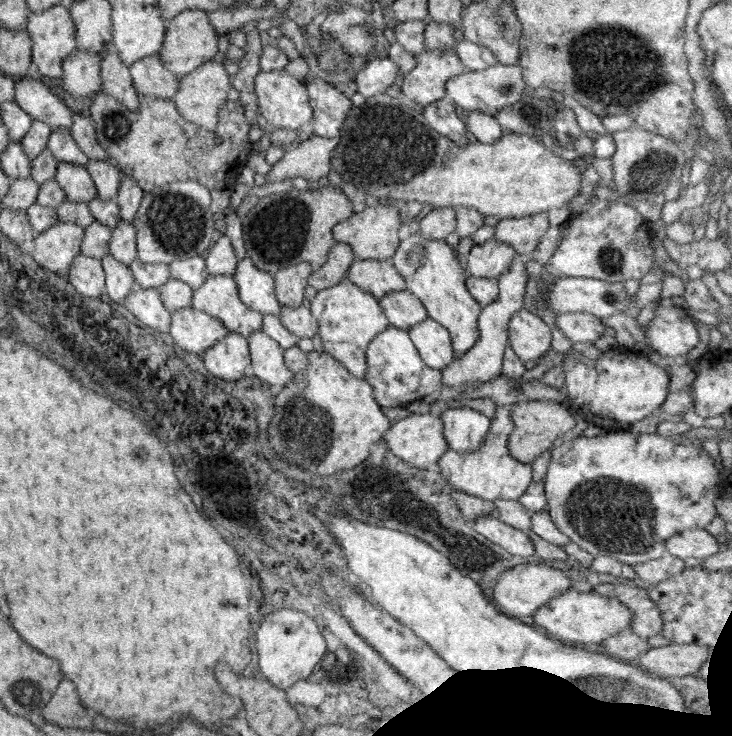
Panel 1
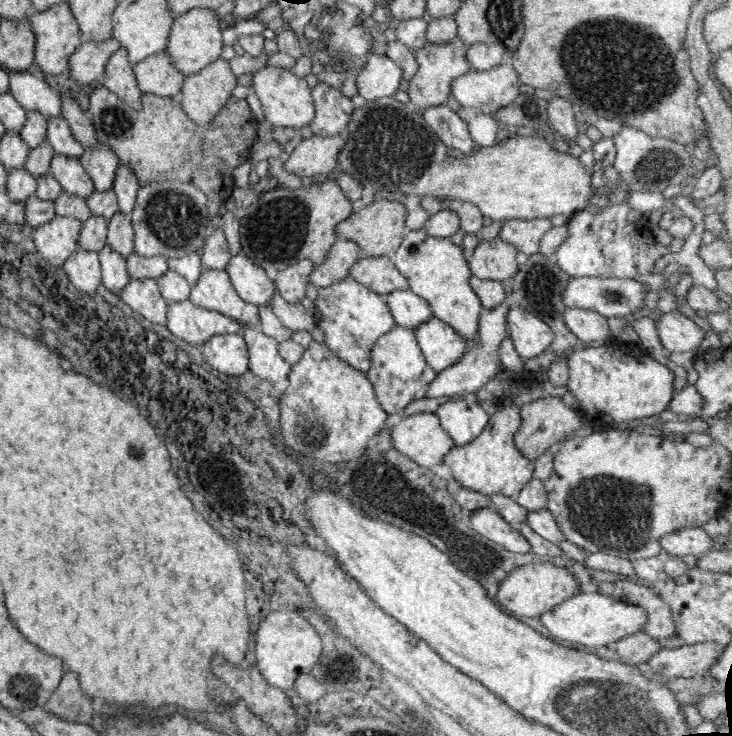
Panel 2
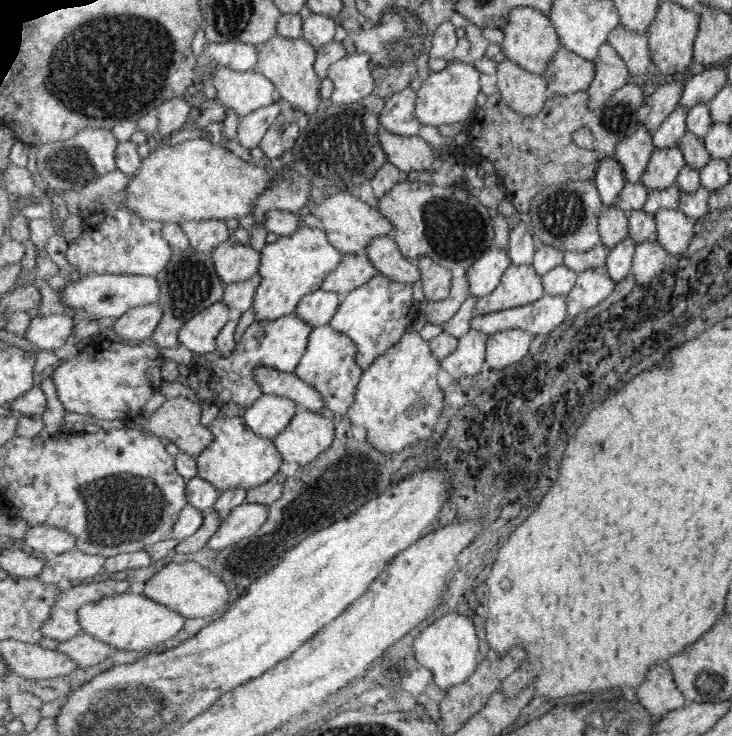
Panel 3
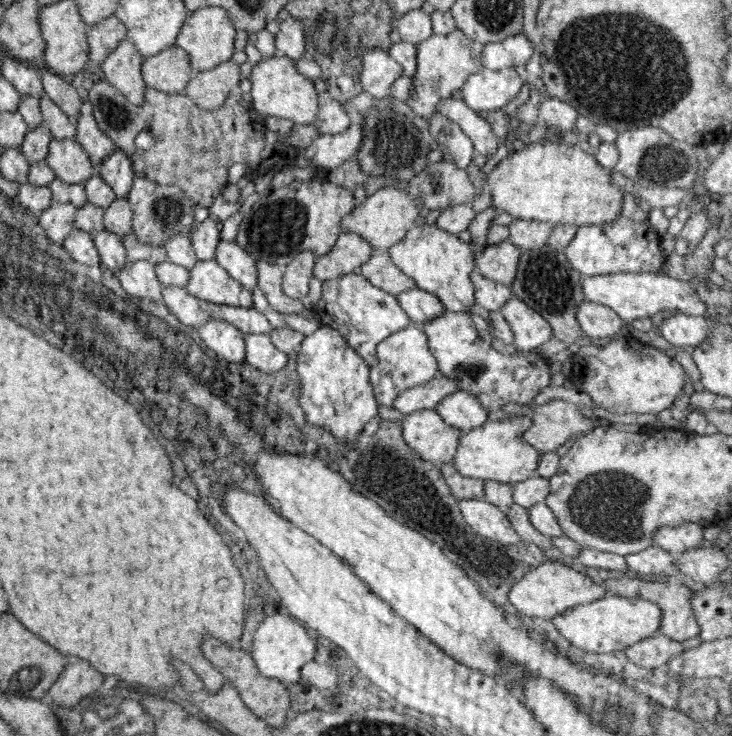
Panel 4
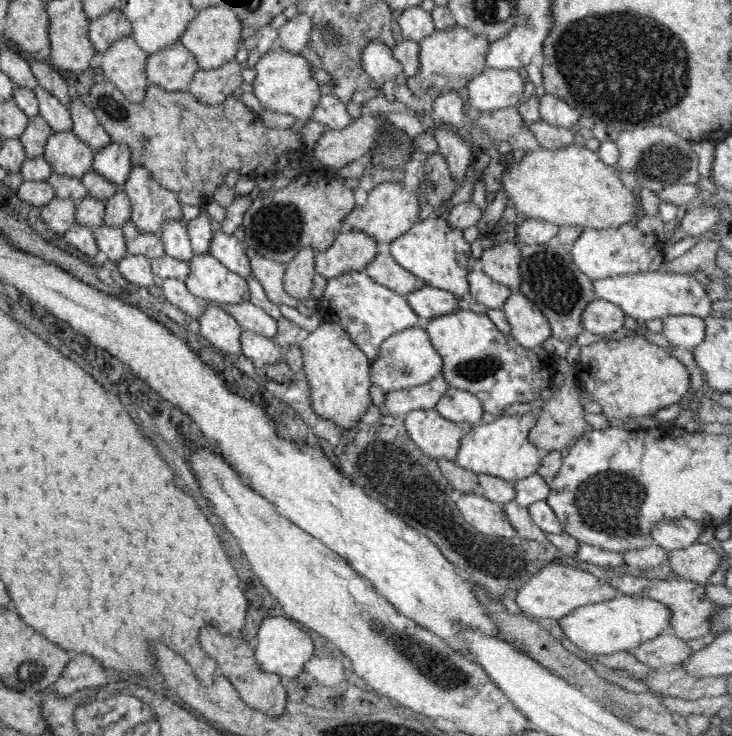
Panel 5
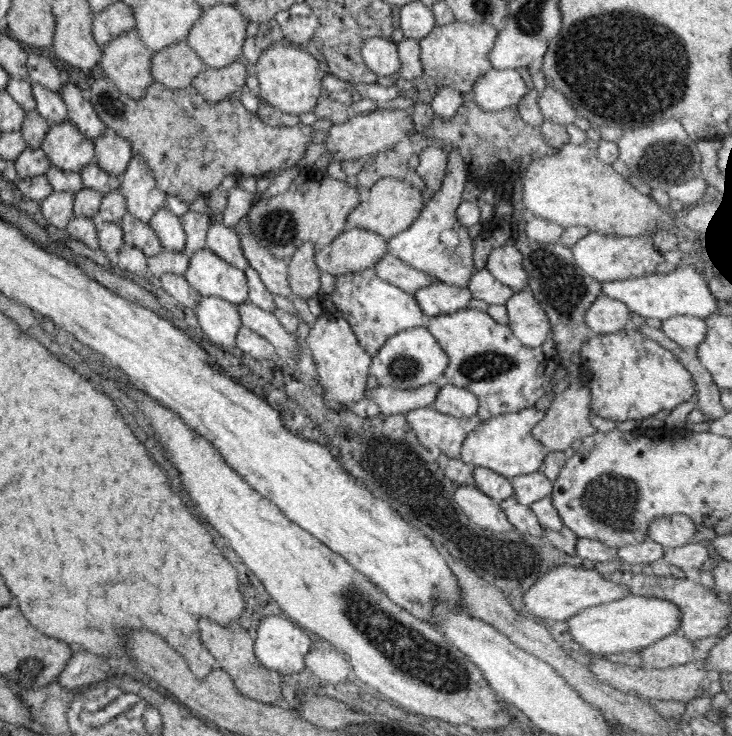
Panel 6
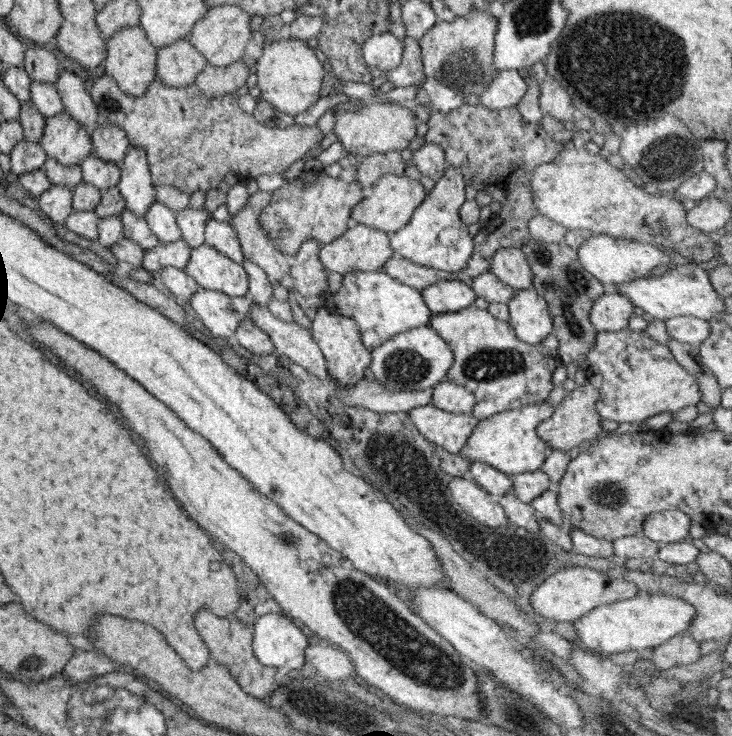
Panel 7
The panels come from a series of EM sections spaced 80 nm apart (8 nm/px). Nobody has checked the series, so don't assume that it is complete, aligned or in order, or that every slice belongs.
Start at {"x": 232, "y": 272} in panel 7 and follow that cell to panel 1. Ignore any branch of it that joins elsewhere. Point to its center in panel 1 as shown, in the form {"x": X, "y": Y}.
{"x": 218, "y": 296}

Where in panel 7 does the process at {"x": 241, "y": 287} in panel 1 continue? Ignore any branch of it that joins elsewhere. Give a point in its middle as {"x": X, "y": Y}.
{"x": 220, "y": 235}

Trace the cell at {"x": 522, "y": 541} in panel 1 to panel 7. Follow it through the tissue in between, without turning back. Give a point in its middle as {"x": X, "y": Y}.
{"x": 469, "y": 495}

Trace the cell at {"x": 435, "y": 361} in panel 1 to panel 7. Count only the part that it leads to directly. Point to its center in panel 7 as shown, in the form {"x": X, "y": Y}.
{"x": 505, "y": 373}

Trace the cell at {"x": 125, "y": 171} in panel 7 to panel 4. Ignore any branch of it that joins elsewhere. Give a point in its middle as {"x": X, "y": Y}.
{"x": 159, "y": 212}

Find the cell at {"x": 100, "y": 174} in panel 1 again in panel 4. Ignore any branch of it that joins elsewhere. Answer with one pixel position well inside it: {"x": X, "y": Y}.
{"x": 87, "y": 134}

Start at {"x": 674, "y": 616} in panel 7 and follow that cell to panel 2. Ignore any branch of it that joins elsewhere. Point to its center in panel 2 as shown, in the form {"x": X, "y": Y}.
{"x": 591, "y": 621}

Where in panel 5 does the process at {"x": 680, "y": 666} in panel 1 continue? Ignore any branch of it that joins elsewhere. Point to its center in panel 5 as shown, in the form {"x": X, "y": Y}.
{"x": 730, "y": 654}

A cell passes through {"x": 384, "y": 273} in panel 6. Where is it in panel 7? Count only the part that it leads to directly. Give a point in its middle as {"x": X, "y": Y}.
{"x": 497, "y": 152}

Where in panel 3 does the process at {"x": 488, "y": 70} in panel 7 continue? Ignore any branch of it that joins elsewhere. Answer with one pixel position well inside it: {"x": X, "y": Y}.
{"x": 288, "y": 64}

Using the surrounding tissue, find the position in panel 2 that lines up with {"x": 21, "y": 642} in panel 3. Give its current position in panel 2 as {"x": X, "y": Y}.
{"x": 710, "y": 642}

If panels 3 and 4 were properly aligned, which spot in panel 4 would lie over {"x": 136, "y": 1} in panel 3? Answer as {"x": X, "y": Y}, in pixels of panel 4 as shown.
{"x": 595, "y": 1}

